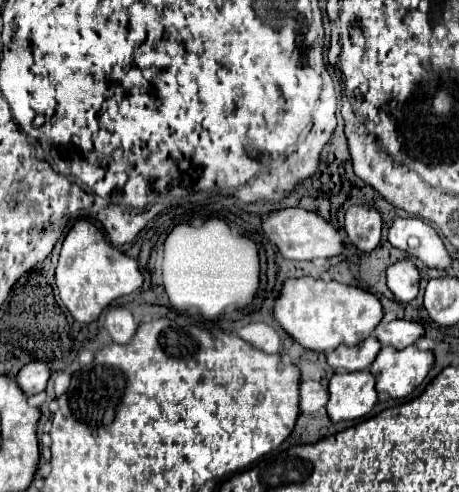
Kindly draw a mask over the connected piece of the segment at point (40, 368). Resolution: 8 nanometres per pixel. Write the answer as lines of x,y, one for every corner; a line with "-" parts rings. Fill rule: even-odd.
30,362
20,368
16,382
26,396
32,396
46,388
48,378
50,378
50,368
44,362

